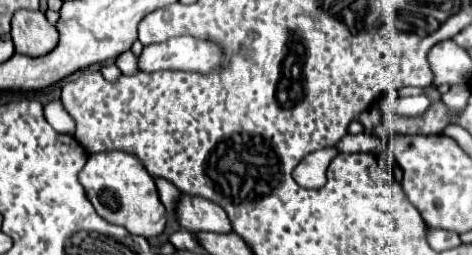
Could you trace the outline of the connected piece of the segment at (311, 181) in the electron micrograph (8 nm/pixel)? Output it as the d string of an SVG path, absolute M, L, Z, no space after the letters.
M328 147L322 151L314 151L310 153L302 165L298 165L298 169L294 169L294 181L302 187L308 189L318 189L322 185L326 185L326 169L330 165L330 161L338 155L340 151L336 147Z

